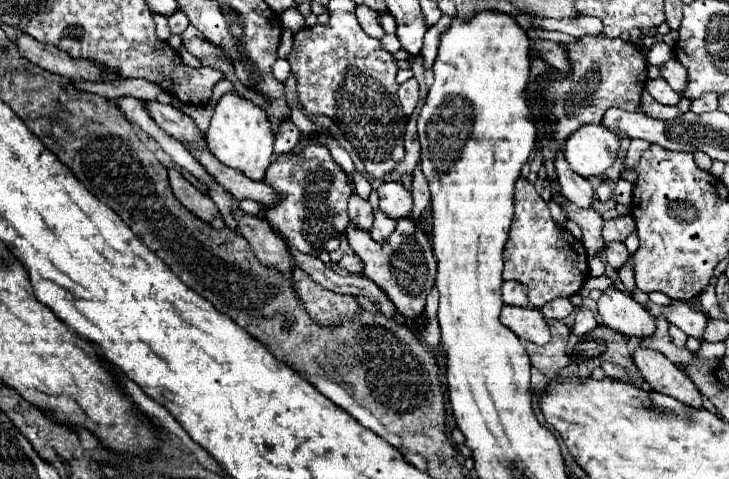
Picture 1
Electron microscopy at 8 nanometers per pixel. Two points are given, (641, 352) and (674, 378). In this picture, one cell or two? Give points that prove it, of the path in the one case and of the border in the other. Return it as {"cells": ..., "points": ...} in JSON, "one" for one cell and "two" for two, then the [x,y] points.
{"cells":"one","points":[[659,367]]}

